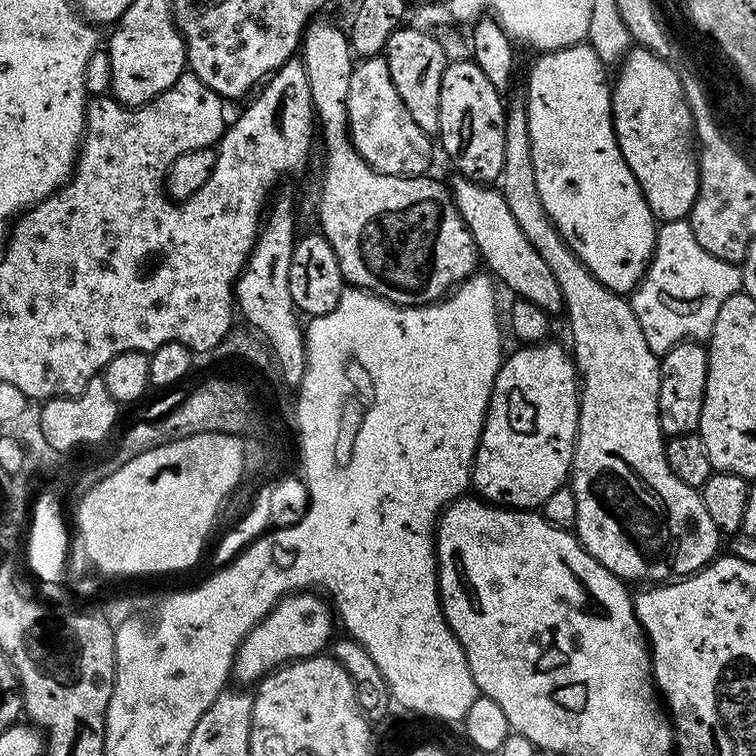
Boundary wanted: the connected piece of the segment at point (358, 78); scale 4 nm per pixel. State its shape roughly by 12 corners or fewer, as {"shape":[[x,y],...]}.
{"shape":[[383,55],[361,59],[346,98],[370,167],[423,176],[433,137],[410,118]]}

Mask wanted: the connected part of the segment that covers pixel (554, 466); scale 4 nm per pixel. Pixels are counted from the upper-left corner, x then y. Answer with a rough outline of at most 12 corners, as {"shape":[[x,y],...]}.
{"shape":[[509,351],[472,463],[475,495],[540,510],[569,479],[578,369]]}

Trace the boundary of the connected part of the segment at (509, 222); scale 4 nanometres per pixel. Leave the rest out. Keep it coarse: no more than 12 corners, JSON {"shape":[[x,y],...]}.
{"shape":[[450,187],[487,271],[519,299],[564,296],[499,187]]}

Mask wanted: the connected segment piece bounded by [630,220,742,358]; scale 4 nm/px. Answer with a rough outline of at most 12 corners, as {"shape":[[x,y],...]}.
{"shape":[[659,225],[630,303],[659,358],[707,341],[737,265]]}

